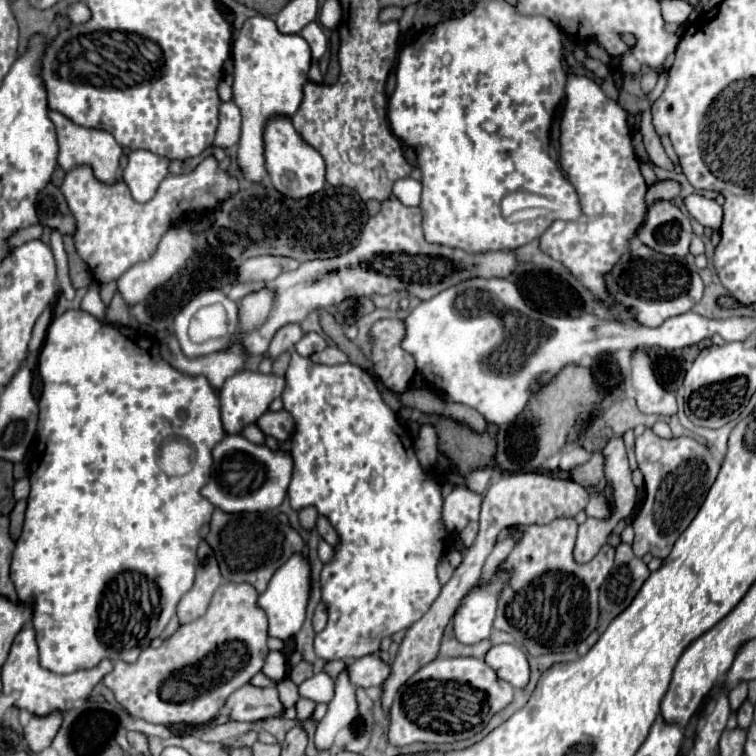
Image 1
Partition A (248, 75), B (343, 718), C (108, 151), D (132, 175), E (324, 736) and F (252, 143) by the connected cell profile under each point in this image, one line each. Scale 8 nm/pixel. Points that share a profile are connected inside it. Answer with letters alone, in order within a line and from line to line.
A F
B E
C
D

